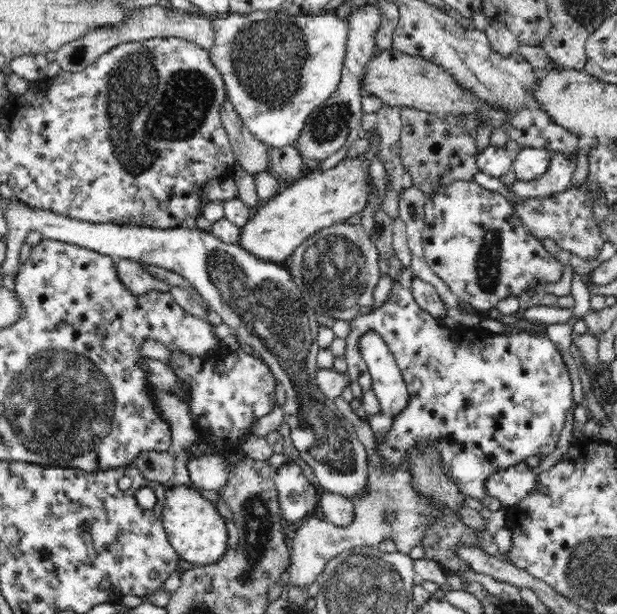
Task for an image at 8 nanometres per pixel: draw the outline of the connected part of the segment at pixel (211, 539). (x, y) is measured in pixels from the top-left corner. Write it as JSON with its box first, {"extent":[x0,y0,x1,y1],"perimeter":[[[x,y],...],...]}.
{"extent":[161,483,229,565],"perimeter":[[[172,483],[166,490],[161,521],[169,544],[181,561],[192,564],[212,565],[218,562],[229,547],[229,533],[224,517],[216,505],[206,499],[198,489]]]}

